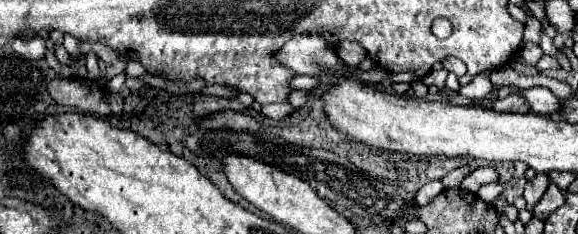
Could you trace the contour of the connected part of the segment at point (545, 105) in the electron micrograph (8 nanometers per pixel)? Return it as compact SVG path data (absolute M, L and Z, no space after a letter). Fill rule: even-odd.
M536 86L536 88L528 88L522 90L522 96L528 100L530 110L536 114L558 114L558 110L562 110L562 102L560 98L556 98L548 88Z

